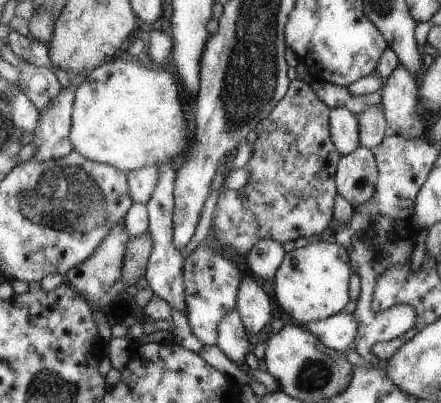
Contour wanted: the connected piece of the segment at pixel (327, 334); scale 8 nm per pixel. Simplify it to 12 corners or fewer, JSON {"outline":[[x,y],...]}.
{"outline":[[350,309],[304,325],[334,351],[352,348],[357,321]]}

